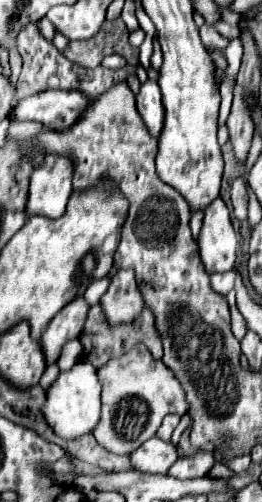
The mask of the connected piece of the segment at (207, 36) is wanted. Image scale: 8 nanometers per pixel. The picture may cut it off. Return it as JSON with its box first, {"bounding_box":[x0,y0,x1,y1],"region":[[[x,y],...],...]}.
{"bounding_box":[200,24,228,50],"region":[[[204,24],[202,28],[200,28],[200,38],[202,38],[202,44],[204,46],[216,46],[216,48],[220,48],[220,50],[226,50],[226,46],[228,46],[228,38],[224,38],[222,34],[218,34],[216,32],[216,28],[214,26],[210,26],[210,24]]]}

